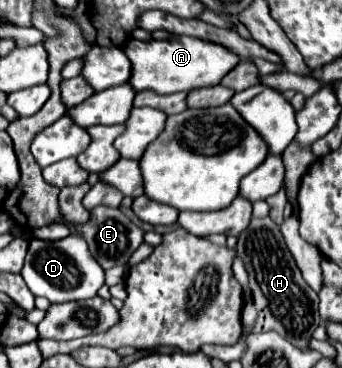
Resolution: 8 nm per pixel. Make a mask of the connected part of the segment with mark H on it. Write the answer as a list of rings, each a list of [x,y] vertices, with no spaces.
[[[252,219],[252,223],[238,235],[238,257],[244,261],[244,267],[248,271],[250,277],[250,289],[254,295],[254,307],[258,311],[258,321],[254,327],[254,333],[258,331],[278,331],[284,339],[290,339],[290,343],[294,343],[298,349],[302,351],[310,351],[310,339],[316,331],[316,327],[320,325],[320,313],[318,313],[318,295],[316,291],[302,279],[290,251],[286,249],[284,237],[278,229],[278,225],[270,219]]]

